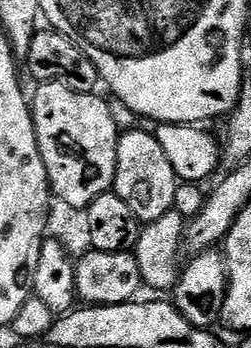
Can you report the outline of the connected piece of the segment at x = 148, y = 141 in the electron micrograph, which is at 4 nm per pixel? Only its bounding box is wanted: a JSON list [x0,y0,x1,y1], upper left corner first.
[111,128,178,222]

